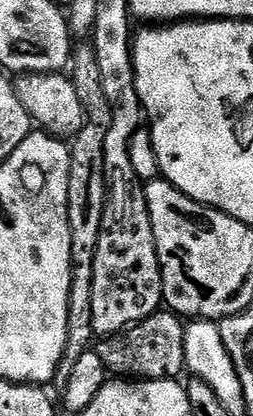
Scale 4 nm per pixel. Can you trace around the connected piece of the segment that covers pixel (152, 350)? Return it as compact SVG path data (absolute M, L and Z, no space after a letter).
M159 311L148 315L140 323L130 325L124 331L99 340L96 352L105 363L107 370L118 379L139 381L169 381L181 378L186 369L184 359L184 335L186 325L183 318L169 311Z

